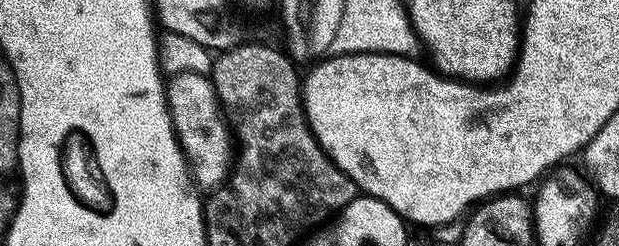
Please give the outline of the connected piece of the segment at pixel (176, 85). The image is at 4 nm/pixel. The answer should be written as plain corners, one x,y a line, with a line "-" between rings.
198,70
170,77
167,84
167,105
171,108
171,117
179,144
187,156
187,165
191,167
191,179
195,181
198,191
203,194
214,194
227,185
233,175
233,129
219,102
215,85
206,75

